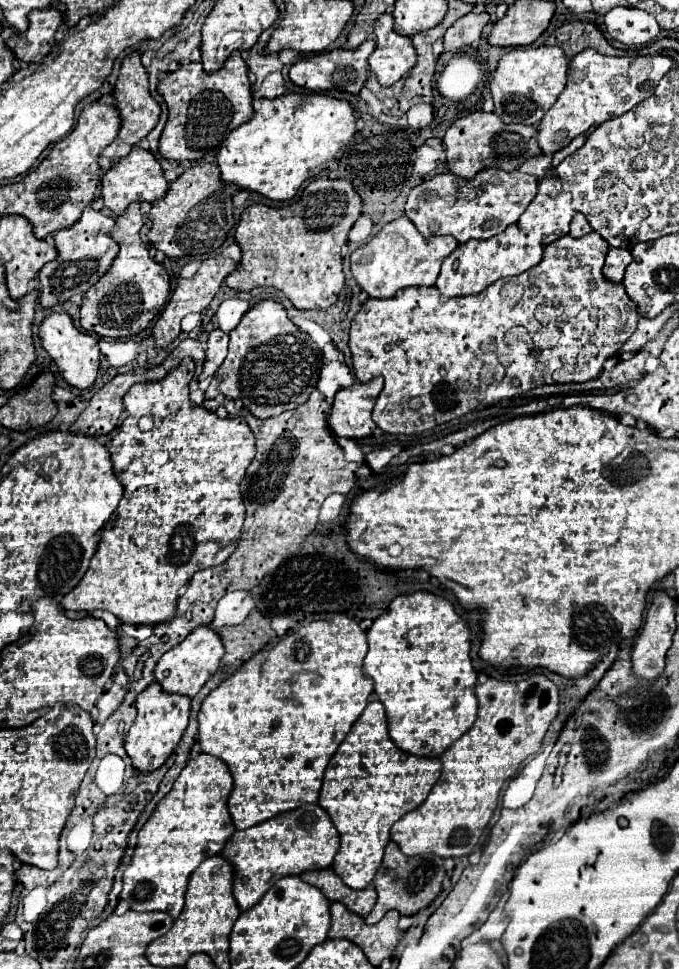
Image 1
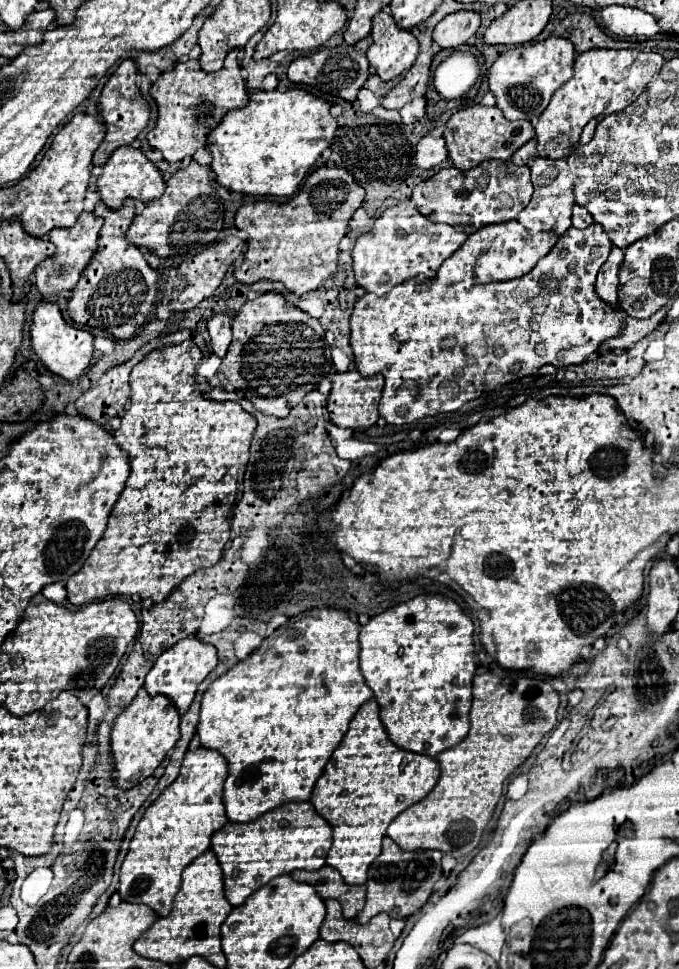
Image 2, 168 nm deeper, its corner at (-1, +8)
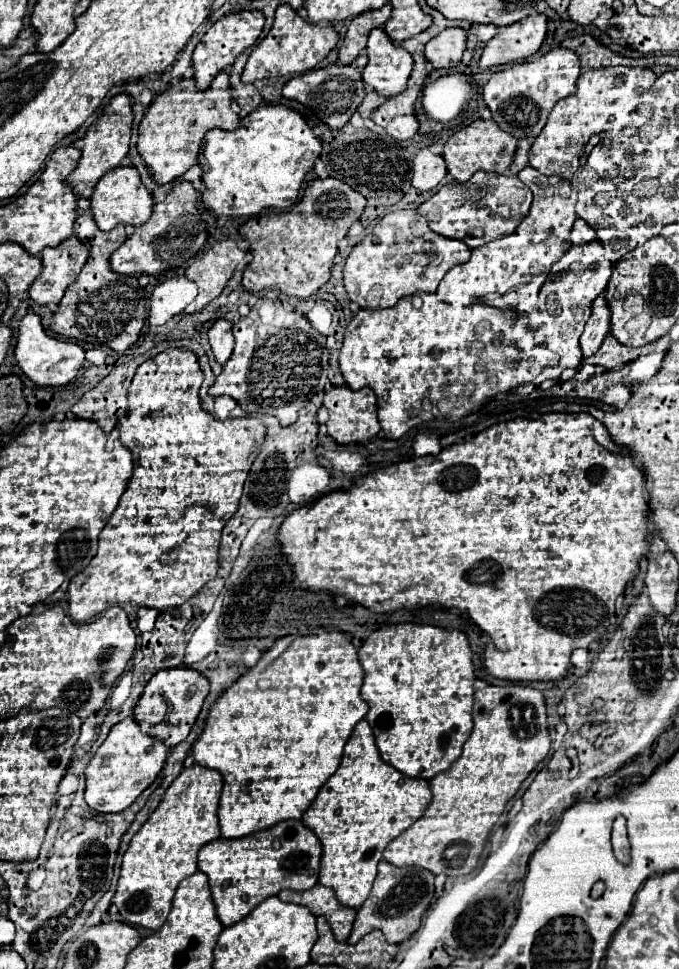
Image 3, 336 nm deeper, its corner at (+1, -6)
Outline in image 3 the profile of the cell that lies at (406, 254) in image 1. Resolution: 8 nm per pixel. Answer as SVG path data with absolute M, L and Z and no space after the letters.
M398 210L386 214L374 230L352 248L344 266L344 286L348 298L360 308L390 308L402 296L410 296L418 290L436 292L444 274L456 264L464 264L470 252L472 250L462 240L432 232L426 218L416 210Z

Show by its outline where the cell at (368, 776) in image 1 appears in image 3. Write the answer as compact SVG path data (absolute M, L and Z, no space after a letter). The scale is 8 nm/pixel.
M362 718L356 728L352 730L352 736L348 738L342 754L342 762L338 770L330 776L330 780L320 788L318 796L310 804L310 808L304 812L302 822L320 838L324 852L320 862L320 878L318 882L324 886L330 886L336 892L338 902L350 908L360 908L366 896L370 894L372 882L376 878L376 864L382 860L382 852L388 846L390 840L394 840L398 834L402 834L408 826L412 826L426 810L428 802L432 800L430 784L422 778L410 778L402 772L398 772L394 766L388 766L376 748L376 740L372 734L370 724Z

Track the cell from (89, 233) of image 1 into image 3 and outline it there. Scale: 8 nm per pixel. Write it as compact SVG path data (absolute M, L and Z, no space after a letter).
M78 236L68 238L56 248L42 250L42 274L34 280L28 294L34 302L46 306L58 306L66 286L70 286L88 260L88 248Z

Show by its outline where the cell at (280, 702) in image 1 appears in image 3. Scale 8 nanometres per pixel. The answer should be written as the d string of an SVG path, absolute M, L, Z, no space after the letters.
M322 630L320 634L294 638L266 668L260 660L212 704L192 754L198 764L218 770L224 778L218 808L222 838L242 838L282 820L302 818L320 786L336 772L350 732L368 712L368 702L360 696L362 678L364 670L350 636L338 630Z

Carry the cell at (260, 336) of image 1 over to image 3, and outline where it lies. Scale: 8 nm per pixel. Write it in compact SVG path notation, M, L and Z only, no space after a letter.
M260 298L248 316L242 316L238 324L232 328L236 346L230 360L224 364L222 374L216 378L214 386L210 386L210 396L230 396L234 398L246 414L270 414L280 420L282 426L290 426L298 418L298 410L304 408L310 398L324 390L328 382L328 350L326 338L318 334L308 320L294 310L286 310L280 300Z

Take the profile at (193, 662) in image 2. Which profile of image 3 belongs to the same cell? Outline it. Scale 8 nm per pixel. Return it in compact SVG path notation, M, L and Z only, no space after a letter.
M190 666L160 670L148 680L148 684L134 708L134 718L142 726L142 732L162 738L168 746L176 746L178 742L182 742L188 736L188 732L202 708L202 702L208 694L208 688L210 688L210 682L206 680L206 676Z

